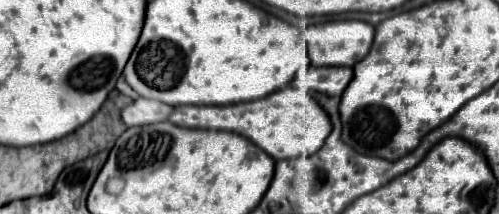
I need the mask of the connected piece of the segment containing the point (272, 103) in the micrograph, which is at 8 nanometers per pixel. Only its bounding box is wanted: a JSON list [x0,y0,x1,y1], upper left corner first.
[169,86,331,160]

